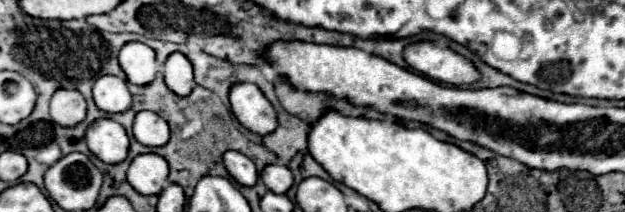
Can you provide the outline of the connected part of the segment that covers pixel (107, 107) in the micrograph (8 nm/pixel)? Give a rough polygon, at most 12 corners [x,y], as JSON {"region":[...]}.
{"region":[[104,75],[94,83],[100,111],[124,113],[132,105],[126,81]]}

